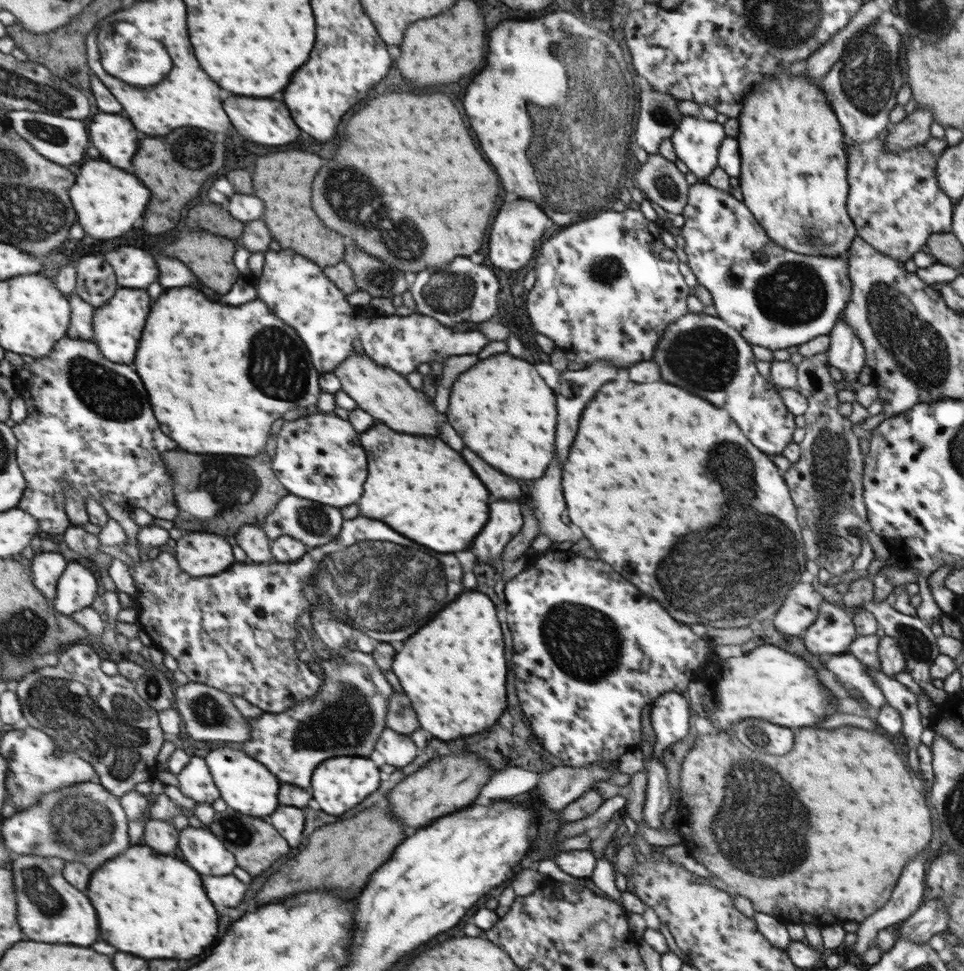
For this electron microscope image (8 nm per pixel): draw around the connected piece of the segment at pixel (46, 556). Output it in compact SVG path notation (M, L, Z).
M41 551L35 554L33 561L29 564L33 571L34 583L51 602L57 596L58 583L68 563L63 554Z

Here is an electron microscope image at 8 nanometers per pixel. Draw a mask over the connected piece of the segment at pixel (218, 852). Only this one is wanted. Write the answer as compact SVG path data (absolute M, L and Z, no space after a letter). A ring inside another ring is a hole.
M188 826L180 832L181 852L193 868L209 876L227 876L237 868L233 852L207 828Z

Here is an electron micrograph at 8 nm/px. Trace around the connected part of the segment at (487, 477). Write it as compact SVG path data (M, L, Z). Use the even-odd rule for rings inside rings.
M463 448L461 456L465 456L465 460L469 460L469 464L473 464L473 468L477 468L477 476L481 476L481 480L485 480L485 484L489 484L489 492L493 492L493 496L497 496L497 498L519 496L519 484L515 480L511 480L509 476L503 476L501 472L487 466L469 448Z

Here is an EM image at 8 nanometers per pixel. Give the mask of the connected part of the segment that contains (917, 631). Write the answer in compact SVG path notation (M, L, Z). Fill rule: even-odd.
M874 600L863 602L860 604L861 609L871 612L875 617L877 626L881 628L884 636L891 636L901 649L903 660L905 660L904 674L911 675L913 682L917 684L923 693L929 697L932 703L941 704L945 701L946 693L941 688L935 688L932 685L932 676L929 674L929 667L932 665L933 659L938 655L938 646L936 645L936 637L929 630L929 626L922 622L917 616L908 619L905 614L897 612L891 605L890 601L877 602Z

